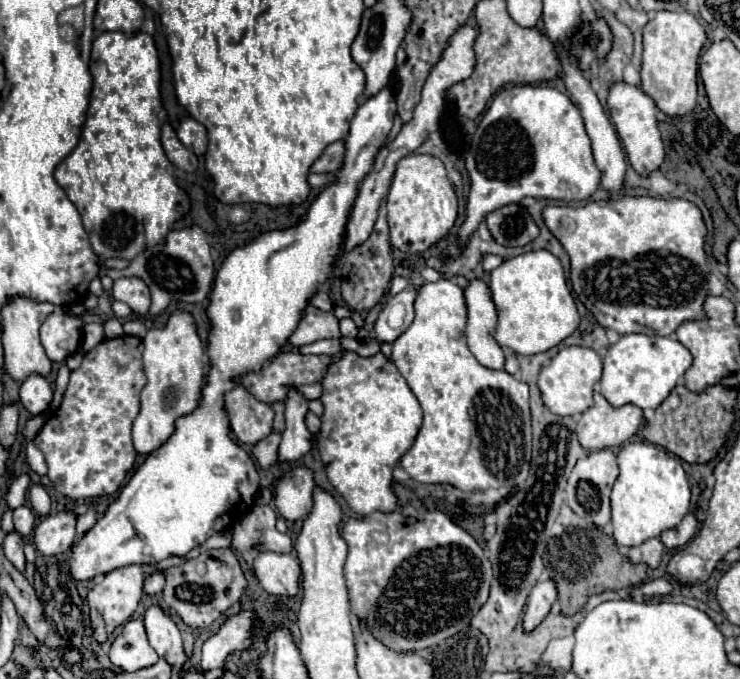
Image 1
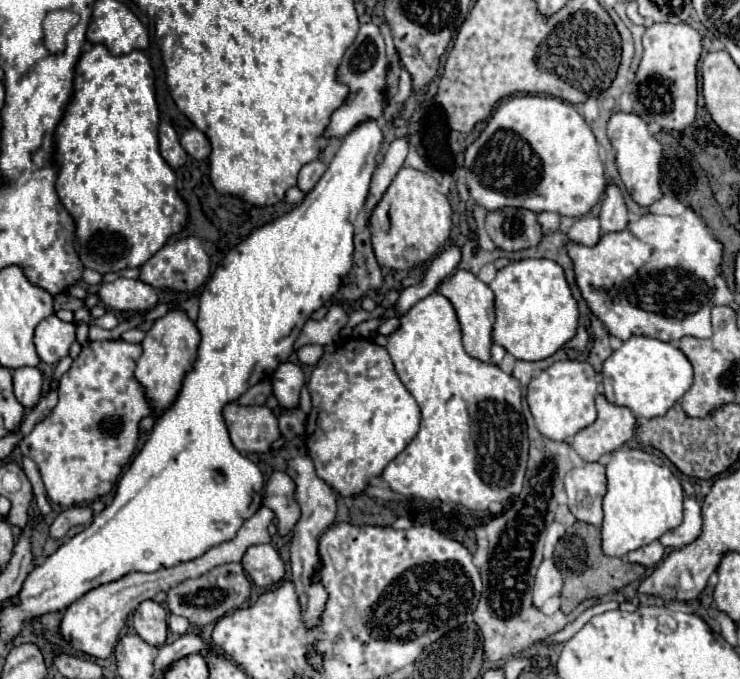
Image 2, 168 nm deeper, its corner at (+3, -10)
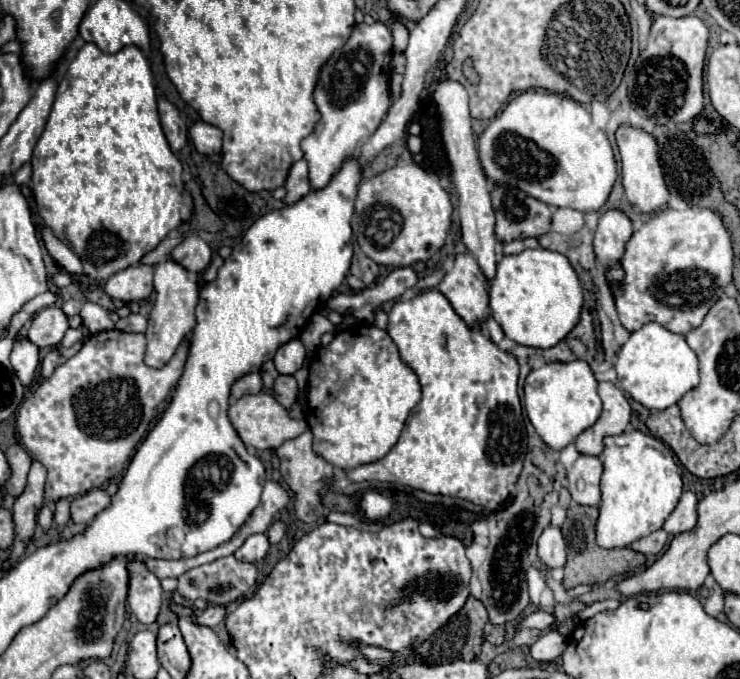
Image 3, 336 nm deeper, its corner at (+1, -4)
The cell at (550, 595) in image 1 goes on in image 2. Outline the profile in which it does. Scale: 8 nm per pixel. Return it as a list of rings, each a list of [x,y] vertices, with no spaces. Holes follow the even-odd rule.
[[[544,560],[538,568],[538,574],[536,574],[536,584],[534,584],[534,596],[532,596],[532,602],[536,608],[542,608],[542,604],[552,598],[552,596],[558,596],[562,590],[562,578],[560,578],[560,572],[558,568],[554,566],[552,560]]]

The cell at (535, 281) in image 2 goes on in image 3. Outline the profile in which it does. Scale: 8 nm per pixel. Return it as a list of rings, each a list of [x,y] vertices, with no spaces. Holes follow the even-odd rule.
[[[546,248],[522,250],[520,254],[504,256],[498,262],[498,272],[490,284],[490,308],[504,334],[524,346],[552,348],[576,324],[582,310],[582,288],[568,258]]]

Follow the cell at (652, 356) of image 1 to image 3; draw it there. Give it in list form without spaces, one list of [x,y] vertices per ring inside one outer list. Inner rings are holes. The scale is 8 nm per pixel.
[[[650,322],[630,334],[616,356],[614,368],[618,372],[618,386],[648,410],[666,410],[698,386],[698,358],[694,350],[682,334],[670,332],[658,322]]]

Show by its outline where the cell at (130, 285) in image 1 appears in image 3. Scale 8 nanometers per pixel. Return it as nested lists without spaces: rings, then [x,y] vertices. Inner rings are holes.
[[[136,264],[136,266],[130,266],[130,268],[110,276],[108,282],[106,282],[104,292],[112,300],[140,302],[140,300],[148,298],[152,294],[152,290],[154,290],[152,276],[154,276],[154,268],[152,266]]]

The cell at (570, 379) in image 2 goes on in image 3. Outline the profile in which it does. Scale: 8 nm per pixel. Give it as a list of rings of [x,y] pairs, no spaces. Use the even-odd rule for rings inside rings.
[[[574,360],[566,364],[552,362],[528,374],[524,382],[526,414],[546,446],[550,446],[552,450],[562,450],[564,446],[574,442],[580,432],[584,432],[598,420],[602,412],[602,402],[596,386],[598,382],[584,360]]]

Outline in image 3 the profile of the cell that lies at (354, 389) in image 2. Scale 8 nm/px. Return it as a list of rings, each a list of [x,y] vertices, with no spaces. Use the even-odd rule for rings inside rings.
[[[356,324],[334,336],[328,346],[318,348],[308,378],[308,424],[314,434],[314,450],[336,468],[356,468],[380,460],[398,442],[406,416],[420,400],[420,382],[414,370],[402,362],[398,346],[386,330],[374,324]]]

